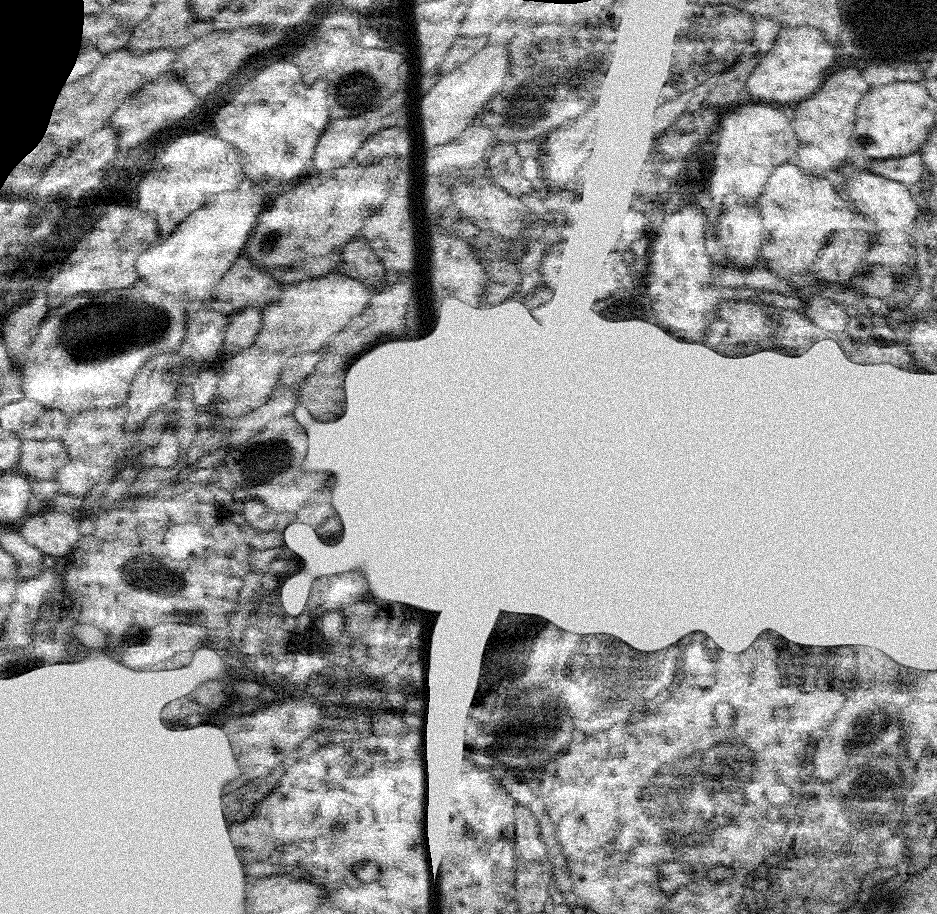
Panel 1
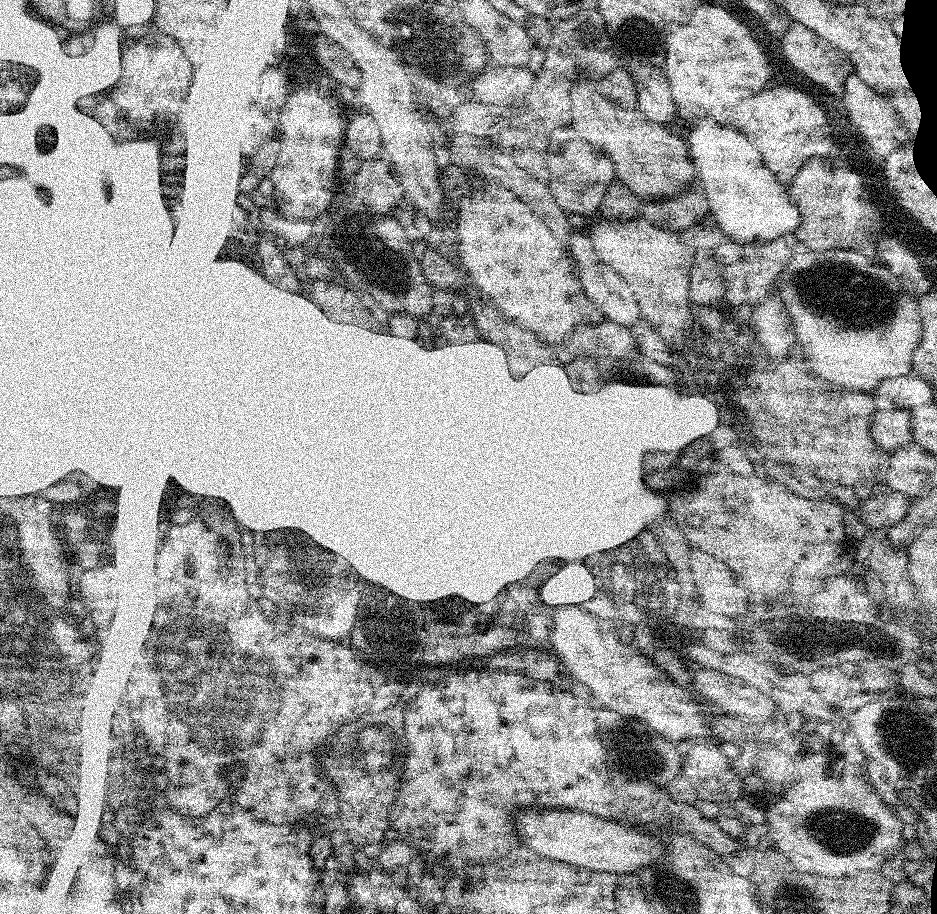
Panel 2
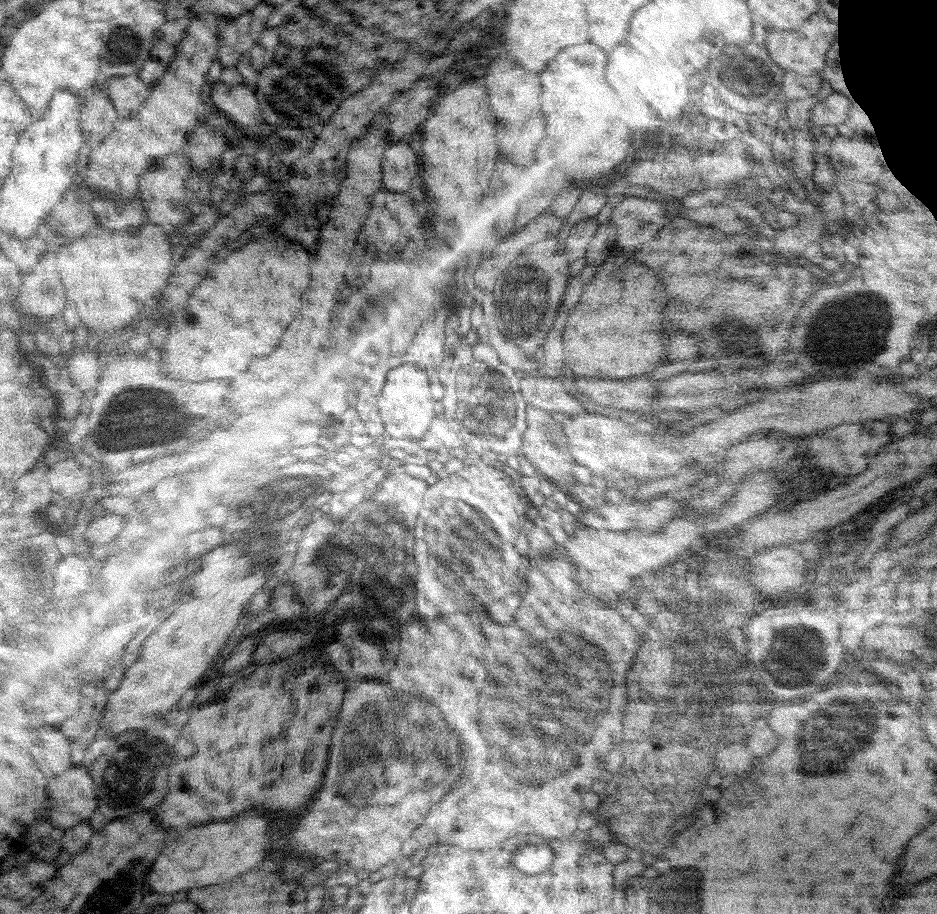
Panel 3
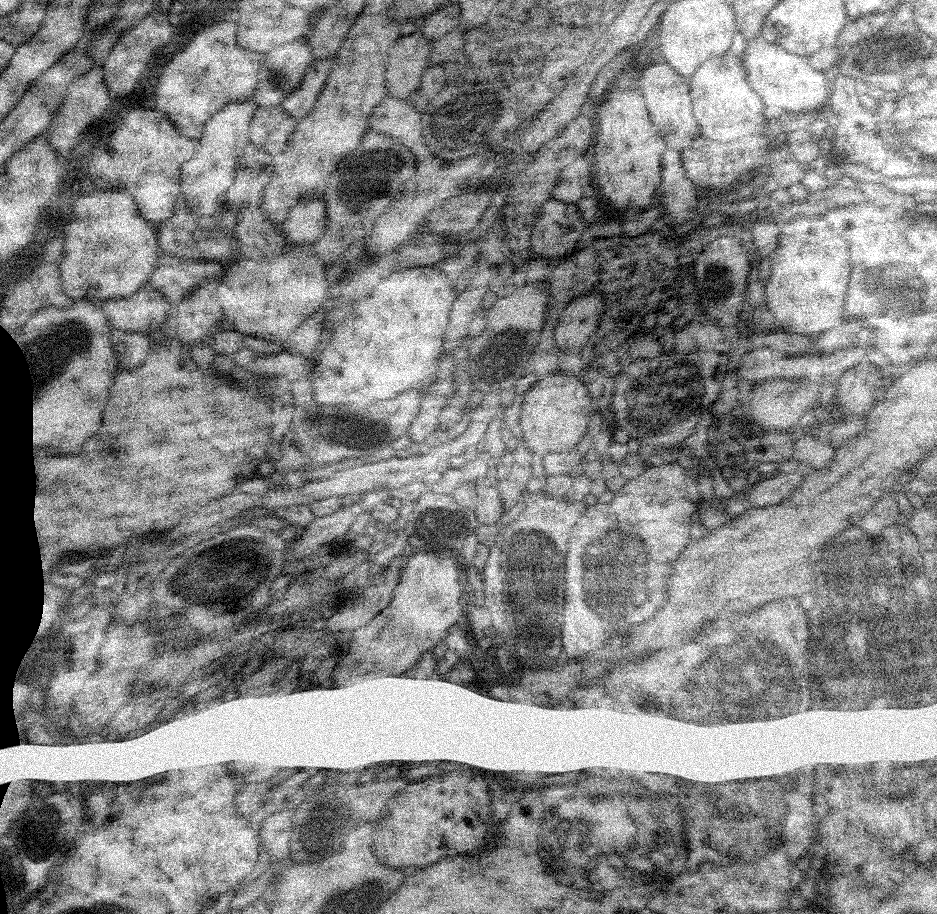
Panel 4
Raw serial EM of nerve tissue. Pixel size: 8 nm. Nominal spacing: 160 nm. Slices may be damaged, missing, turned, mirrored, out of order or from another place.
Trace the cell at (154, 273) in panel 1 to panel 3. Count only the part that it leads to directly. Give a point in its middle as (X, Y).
(45, 163)

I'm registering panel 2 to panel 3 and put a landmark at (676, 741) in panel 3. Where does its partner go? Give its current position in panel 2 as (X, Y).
(58, 701)

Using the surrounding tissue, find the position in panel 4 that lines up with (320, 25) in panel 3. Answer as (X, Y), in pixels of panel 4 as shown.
(499, 37)

